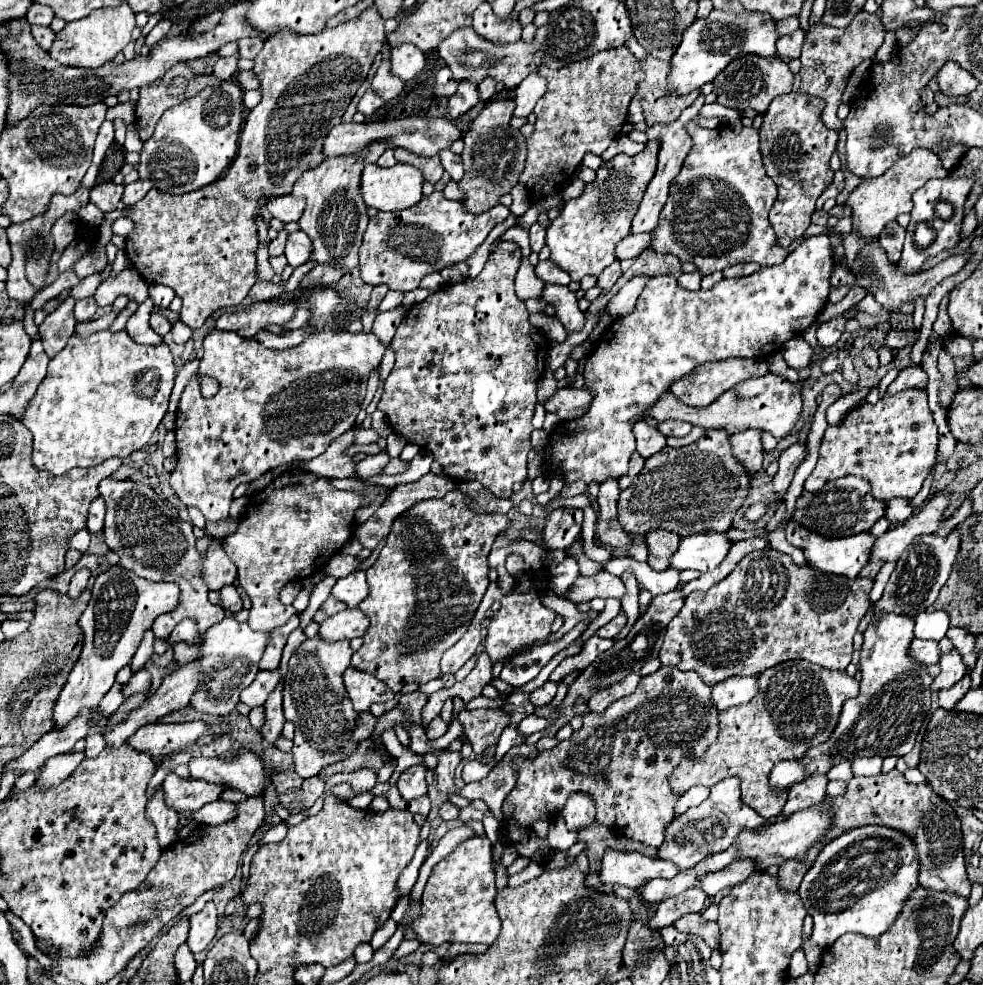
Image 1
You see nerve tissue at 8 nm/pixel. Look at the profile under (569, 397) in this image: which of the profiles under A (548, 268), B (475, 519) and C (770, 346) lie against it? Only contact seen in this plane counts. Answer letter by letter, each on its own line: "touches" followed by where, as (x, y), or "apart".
A: apart
B: apart
C: touches (588, 405)

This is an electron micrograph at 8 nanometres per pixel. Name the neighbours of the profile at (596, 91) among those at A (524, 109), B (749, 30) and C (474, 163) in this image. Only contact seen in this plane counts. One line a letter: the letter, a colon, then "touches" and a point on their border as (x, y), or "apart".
A: touches (544, 90)
B: touches (667, 83)
C: touches (524, 160)

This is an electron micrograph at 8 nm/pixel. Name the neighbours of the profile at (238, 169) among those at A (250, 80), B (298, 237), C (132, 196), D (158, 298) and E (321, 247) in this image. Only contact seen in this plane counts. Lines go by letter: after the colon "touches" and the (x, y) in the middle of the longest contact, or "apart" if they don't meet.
A: touches (257, 78)
B: apart
C: touches (143, 197)
D: touches (164, 285)
E: touches (304, 171)

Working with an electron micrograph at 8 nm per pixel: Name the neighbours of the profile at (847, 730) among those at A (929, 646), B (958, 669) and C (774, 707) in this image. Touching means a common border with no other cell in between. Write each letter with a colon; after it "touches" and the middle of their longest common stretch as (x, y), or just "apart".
A: touches (910, 656)
B: touches (930, 685)
C: touches (812, 746)

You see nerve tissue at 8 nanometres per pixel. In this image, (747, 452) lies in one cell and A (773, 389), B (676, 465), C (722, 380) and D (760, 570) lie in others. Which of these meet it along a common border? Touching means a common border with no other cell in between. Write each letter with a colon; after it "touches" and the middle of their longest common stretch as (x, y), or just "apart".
A: touches (746, 429)
B: touches (736, 459)
C: apart
D: apart

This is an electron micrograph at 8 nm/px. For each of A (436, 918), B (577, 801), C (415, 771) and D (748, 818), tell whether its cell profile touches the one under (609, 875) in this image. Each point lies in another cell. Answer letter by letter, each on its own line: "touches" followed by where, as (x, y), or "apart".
A: apart
B: apart
C: apart
D: touches (669, 861)

